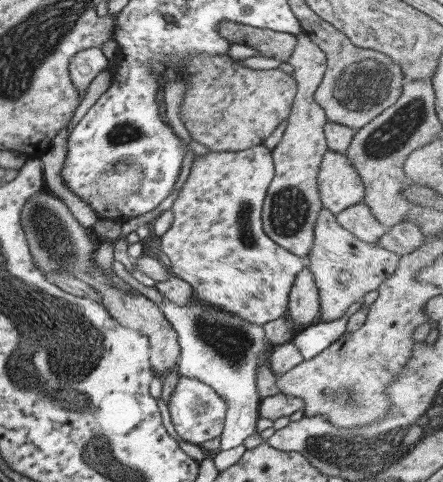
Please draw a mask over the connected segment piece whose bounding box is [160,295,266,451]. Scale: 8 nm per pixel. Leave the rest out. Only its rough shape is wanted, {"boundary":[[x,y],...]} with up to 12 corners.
{"boundary":[[163,297],[179,376],[226,402],[219,451],[256,432],[265,330]]}

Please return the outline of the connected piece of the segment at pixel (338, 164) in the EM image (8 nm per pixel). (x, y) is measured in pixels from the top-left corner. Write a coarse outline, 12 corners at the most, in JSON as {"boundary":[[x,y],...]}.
{"boundary":[[330,149],[317,183],[323,209],[335,215],[362,203],[361,176]]}

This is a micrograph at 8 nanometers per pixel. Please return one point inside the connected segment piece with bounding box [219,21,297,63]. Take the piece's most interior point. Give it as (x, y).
(277, 45)

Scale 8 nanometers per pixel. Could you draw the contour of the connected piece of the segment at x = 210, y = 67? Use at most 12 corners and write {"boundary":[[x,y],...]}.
{"boundary":[[224,56],[180,69],[180,120],[210,151],[262,145],[297,80]]}

